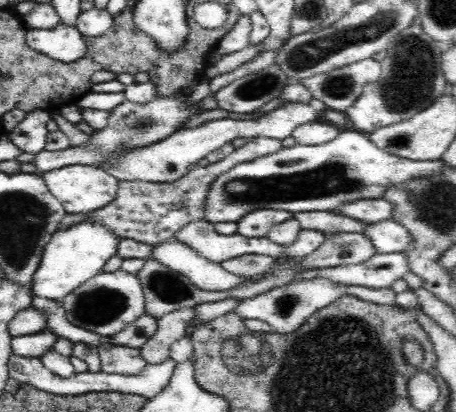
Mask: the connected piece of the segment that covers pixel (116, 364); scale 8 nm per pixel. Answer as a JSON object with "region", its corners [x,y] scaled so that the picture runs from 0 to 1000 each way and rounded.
{"region":[[[232,820],[232,840],[219,850],[219,898],[235,908],[268,908],[270,913],[300,913],[314,903],[325,879],[309,867],[300,845],[279,845],[239,837]]]}

